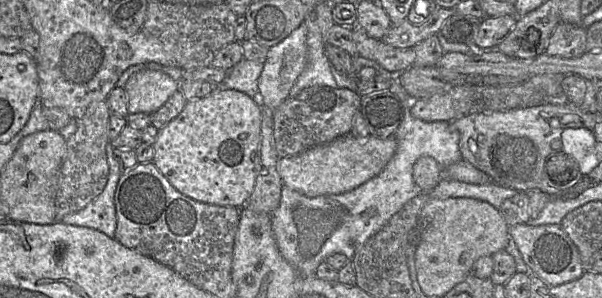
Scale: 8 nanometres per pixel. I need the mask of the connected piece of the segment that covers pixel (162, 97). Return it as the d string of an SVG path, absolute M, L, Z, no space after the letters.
M151 69L134 73L125 83L127 109L131 113L155 113L179 89L179 82L168 74Z

